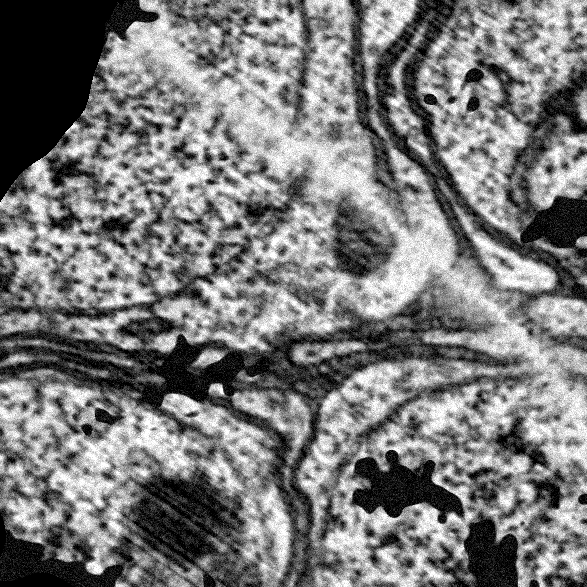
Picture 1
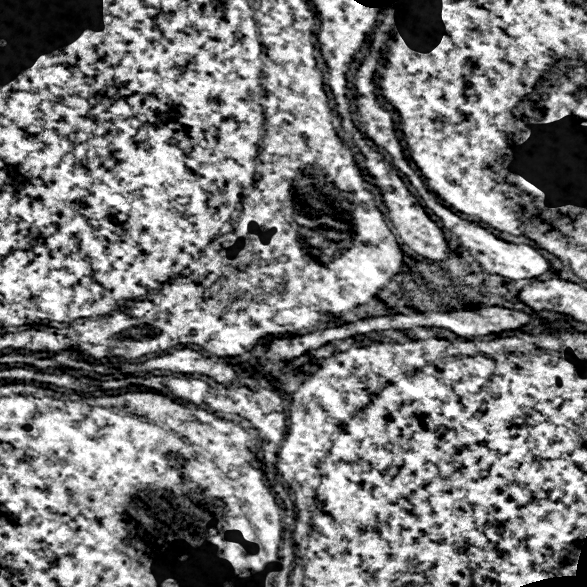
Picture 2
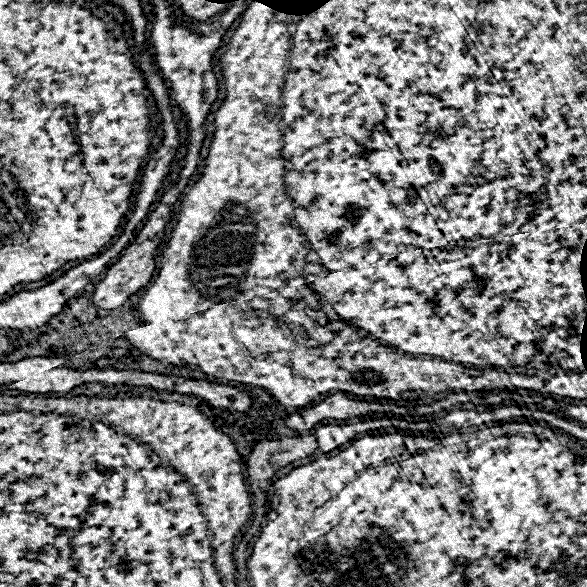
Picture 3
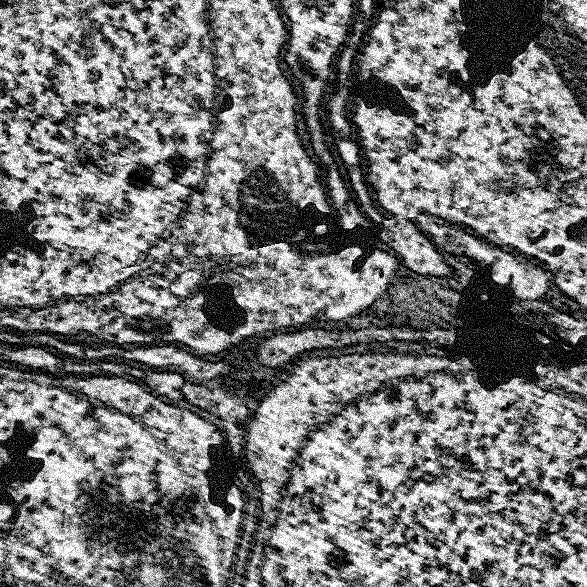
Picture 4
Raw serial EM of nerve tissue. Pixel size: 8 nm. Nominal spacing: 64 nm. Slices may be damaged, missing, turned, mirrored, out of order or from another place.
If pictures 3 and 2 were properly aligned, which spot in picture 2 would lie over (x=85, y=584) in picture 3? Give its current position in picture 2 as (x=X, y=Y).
(x=448, y=527)

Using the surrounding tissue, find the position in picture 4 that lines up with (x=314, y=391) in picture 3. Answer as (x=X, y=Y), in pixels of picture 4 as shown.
(x=182, y=340)

